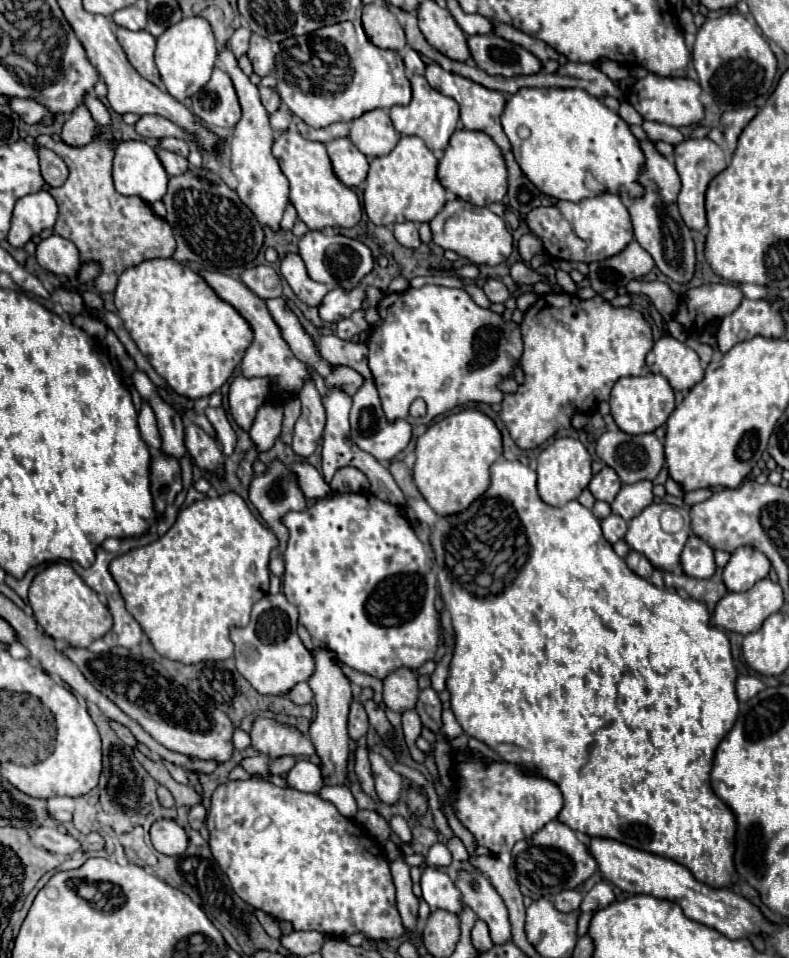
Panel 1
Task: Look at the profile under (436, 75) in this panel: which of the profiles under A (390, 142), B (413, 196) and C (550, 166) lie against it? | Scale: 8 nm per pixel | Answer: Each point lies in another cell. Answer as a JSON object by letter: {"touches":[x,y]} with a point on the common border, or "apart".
{"A":"apart","B":"apart","C":{"touches":[502,126]}}

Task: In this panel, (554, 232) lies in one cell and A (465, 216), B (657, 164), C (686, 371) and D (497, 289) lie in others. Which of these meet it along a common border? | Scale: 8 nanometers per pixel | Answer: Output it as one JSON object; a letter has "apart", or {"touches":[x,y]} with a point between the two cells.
{"A":"apart","B":{"touches":[631,223]},"C":"apart","D":"apart"}

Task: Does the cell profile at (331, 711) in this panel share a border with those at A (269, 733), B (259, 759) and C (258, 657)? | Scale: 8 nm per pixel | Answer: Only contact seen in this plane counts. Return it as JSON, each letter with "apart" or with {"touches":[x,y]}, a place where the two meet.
{"A":{"touches":[312,743]},"B":"apart","C":{"touches":[314,668]}}

